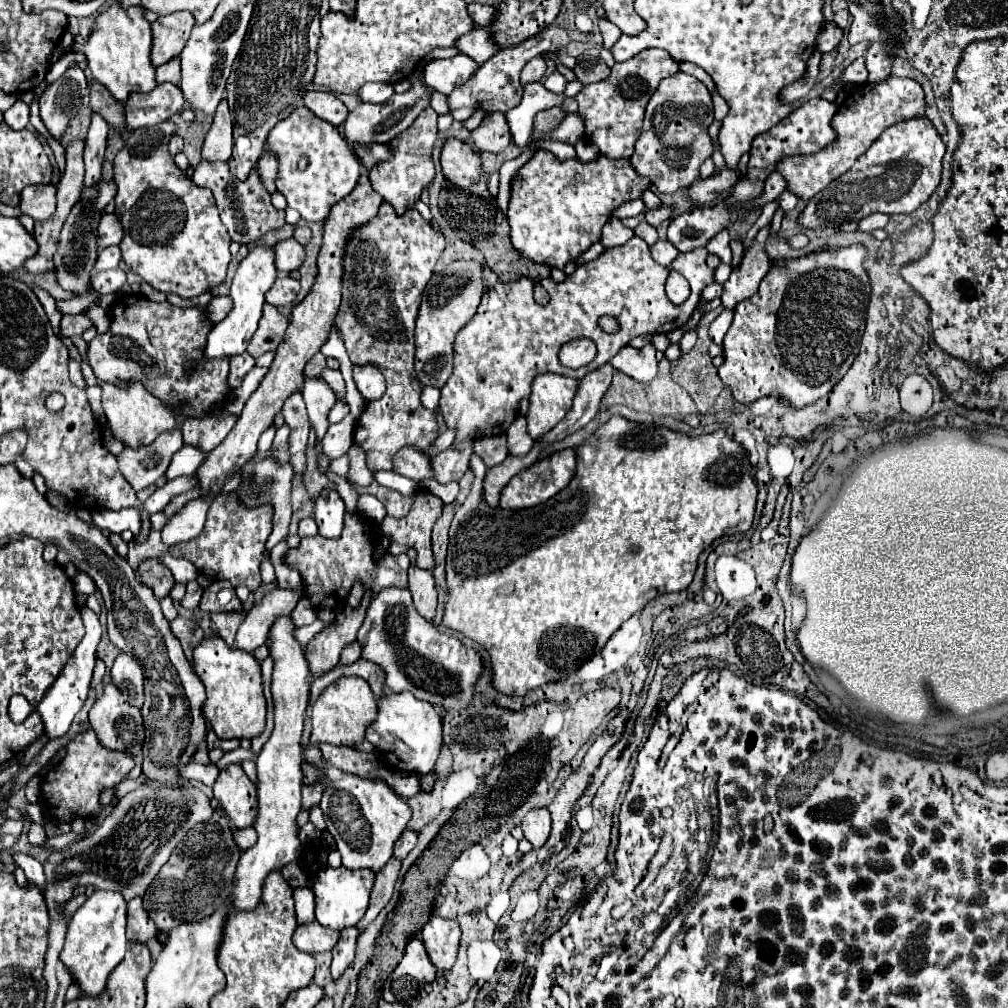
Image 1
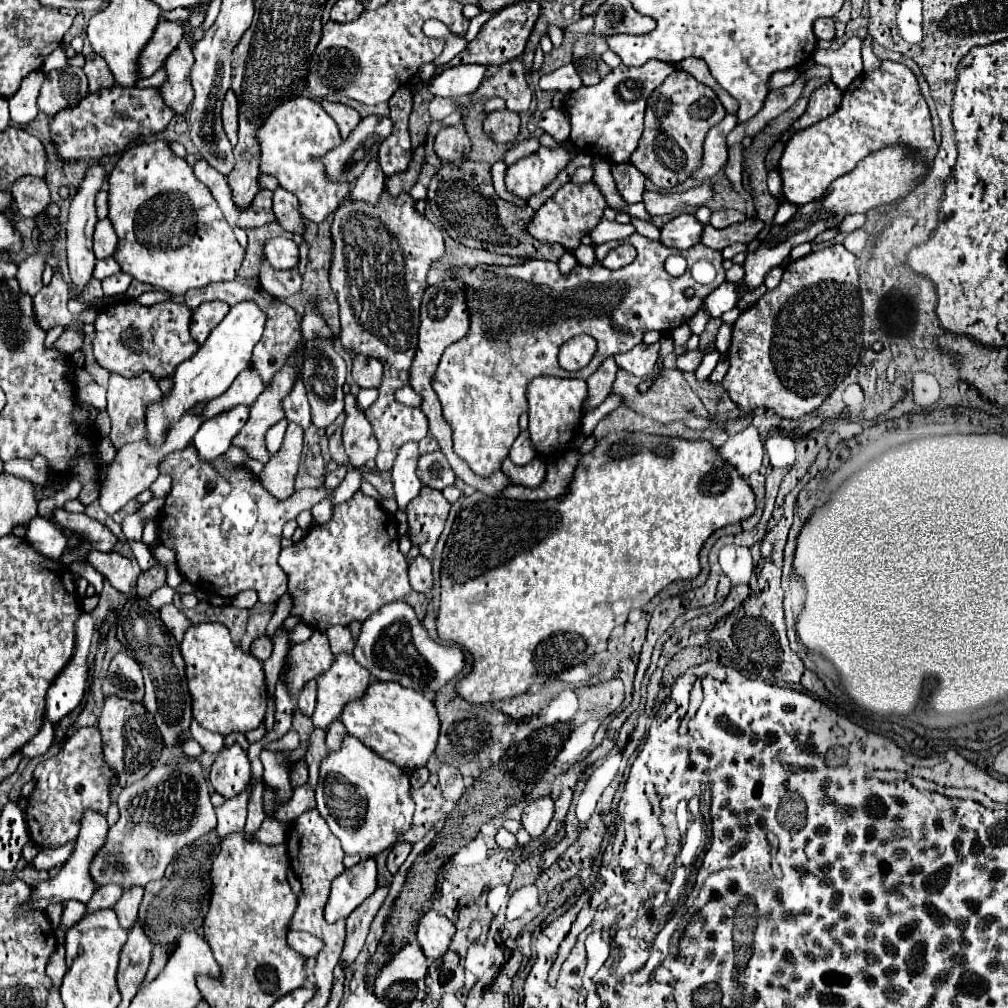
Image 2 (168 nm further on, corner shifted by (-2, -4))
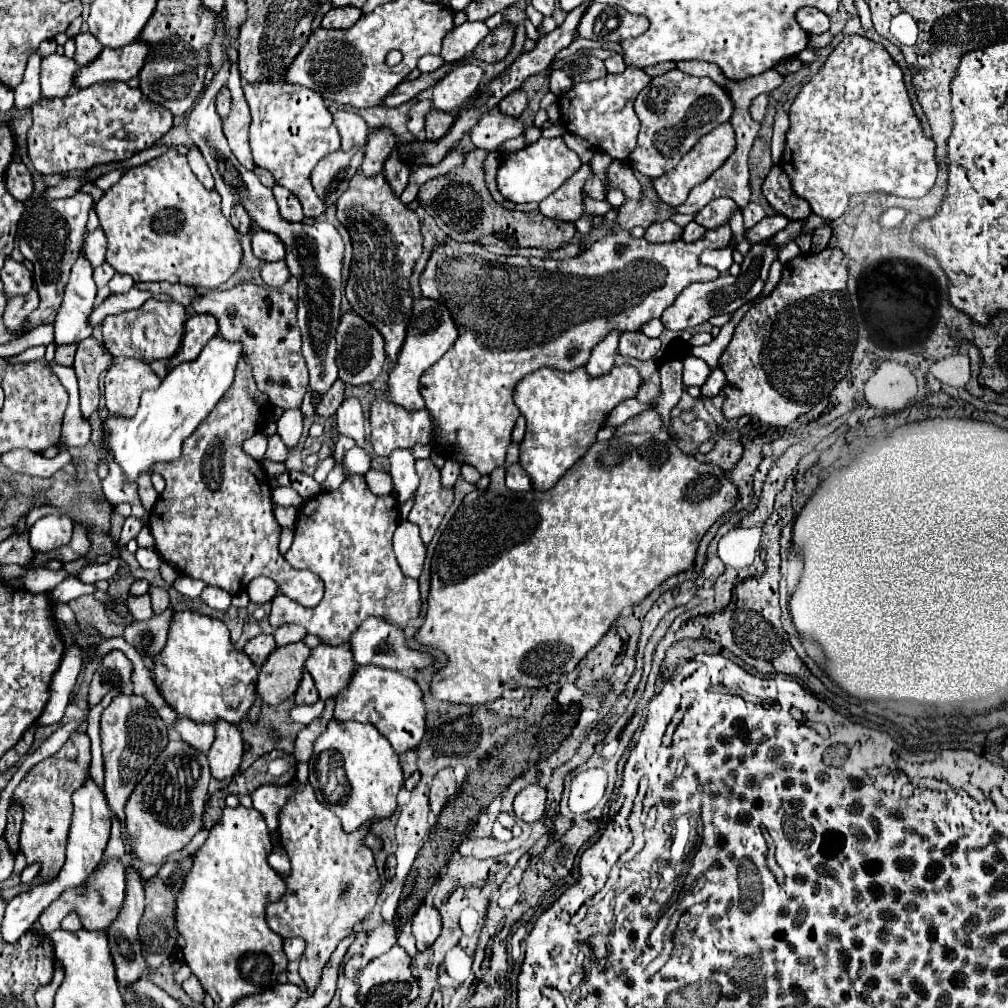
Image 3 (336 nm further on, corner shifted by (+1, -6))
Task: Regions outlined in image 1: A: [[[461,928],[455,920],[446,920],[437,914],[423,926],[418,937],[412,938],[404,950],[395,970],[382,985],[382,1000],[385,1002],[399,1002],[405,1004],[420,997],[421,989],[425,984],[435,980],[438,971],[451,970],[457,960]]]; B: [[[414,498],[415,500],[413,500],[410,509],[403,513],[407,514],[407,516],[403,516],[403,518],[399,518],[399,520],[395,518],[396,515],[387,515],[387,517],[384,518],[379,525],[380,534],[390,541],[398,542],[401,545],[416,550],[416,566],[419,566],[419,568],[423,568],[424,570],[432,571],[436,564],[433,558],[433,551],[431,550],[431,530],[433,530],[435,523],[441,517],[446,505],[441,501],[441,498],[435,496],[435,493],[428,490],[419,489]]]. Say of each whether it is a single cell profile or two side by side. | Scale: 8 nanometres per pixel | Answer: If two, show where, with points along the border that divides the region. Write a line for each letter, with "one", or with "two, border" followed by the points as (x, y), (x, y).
A: two, border (419, 936), (427, 956), (438, 970)
B: one

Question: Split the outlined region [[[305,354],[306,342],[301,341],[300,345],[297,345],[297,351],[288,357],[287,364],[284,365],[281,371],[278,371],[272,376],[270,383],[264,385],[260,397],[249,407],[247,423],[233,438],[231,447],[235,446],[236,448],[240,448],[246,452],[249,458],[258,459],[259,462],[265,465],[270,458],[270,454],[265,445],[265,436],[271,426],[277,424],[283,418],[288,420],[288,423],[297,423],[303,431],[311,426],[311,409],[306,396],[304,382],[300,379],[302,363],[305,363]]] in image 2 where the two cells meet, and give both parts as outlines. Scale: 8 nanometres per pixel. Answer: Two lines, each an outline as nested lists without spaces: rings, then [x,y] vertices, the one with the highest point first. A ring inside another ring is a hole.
[[[301,341],[300,345],[297,345],[297,351],[288,357],[287,364],[284,365],[281,371],[278,371],[272,376],[272,381],[270,381],[270,383],[264,385],[260,397],[249,407],[249,418],[247,419],[247,423],[233,438],[231,447],[235,446],[236,448],[240,448],[246,452],[249,458],[258,459],[258,461],[262,462],[264,465],[269,461],[270,454],[265,445],[267,430],[274,424],[277,424],[279,420],[285,418],[284,410],[282,410],[282,399],[286,398],[286,395],[290,393],[290,390],[294,386],[294,381],[300,379],[302,363],[305,363],[305,354],[306,342]]]
[[[296,379],[290,393],[282,399],[282,410],[288,423],[297,423],[303,431],[311,426],[311,409],[302,379]]]

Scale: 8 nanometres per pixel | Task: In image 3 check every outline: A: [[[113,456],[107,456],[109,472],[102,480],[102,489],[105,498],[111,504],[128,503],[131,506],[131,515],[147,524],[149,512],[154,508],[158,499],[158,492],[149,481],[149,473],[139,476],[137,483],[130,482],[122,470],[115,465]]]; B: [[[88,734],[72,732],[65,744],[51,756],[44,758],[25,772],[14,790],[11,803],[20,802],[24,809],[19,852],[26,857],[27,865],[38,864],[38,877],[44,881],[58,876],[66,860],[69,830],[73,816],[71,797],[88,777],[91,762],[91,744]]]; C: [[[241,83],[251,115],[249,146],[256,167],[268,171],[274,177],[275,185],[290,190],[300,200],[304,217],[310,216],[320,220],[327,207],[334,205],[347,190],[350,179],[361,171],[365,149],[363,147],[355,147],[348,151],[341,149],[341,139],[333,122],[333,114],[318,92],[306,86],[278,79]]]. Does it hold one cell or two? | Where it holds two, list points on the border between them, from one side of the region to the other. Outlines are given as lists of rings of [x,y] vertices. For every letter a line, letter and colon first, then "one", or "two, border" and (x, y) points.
A: two, border (137, 483), (139, 500), (148, 513)
B: one
C: two, border (340, 149), (324, 155), (309, 175), (313, 190), (327, 206)

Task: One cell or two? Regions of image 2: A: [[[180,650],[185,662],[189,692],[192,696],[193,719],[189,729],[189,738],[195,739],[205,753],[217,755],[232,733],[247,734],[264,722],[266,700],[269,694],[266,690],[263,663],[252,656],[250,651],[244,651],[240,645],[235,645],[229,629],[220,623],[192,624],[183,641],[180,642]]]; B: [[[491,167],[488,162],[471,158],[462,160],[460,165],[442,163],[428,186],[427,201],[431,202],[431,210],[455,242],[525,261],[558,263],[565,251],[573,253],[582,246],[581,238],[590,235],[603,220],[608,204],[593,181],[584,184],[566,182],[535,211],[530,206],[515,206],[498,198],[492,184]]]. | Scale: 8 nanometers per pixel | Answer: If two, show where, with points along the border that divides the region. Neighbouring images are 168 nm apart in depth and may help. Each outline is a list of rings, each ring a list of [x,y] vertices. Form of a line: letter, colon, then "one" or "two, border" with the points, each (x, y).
A: two, border (193, 719), (202, 727), (218, 732), (225, 739)
B: two, border (536, 211), (525, 225), (525, 229), (539, 241), (558, 243), (566, 250)

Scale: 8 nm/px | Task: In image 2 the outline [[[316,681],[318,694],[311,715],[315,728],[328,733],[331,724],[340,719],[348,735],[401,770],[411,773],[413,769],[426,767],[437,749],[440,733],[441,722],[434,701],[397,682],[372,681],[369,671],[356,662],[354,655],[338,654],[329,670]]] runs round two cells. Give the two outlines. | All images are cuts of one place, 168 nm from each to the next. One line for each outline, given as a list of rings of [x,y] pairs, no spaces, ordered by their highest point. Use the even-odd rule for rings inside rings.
[[[338,654],[334,658],[334,662],[329,670],[321,674],[317,679],[318,694],[316,707],[311,715],[311,721],[315,728],[328,733],[329,727],[335,720],[340,719],[343,708],[346,703],[352,702],[364,695],[366,687],[372,682],[372,676],[363,668],[361,664],[356,662],[354,655]]]
[[[372,681],[362,697],[346,703],[340,722],[348,735],[357,738],[380,758],[407,773],[426,767],[427,761],[437,749],[441,724],[434,701],[411,688],[400,686],[397,682],[383,681]]]

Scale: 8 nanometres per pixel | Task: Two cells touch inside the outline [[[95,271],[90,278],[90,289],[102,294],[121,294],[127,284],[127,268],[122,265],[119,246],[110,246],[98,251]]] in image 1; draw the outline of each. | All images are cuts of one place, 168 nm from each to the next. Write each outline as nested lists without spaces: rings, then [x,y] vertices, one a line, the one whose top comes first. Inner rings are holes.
[[[110,246],[98,251],[95,271],[102,272],[122,266],[122,256],[119,246]]]
[[[120,266],[102,272],[94,271],[90,278],[90,289],[102,294],[121,294],[122,288],[127,284],[127,268]]]

